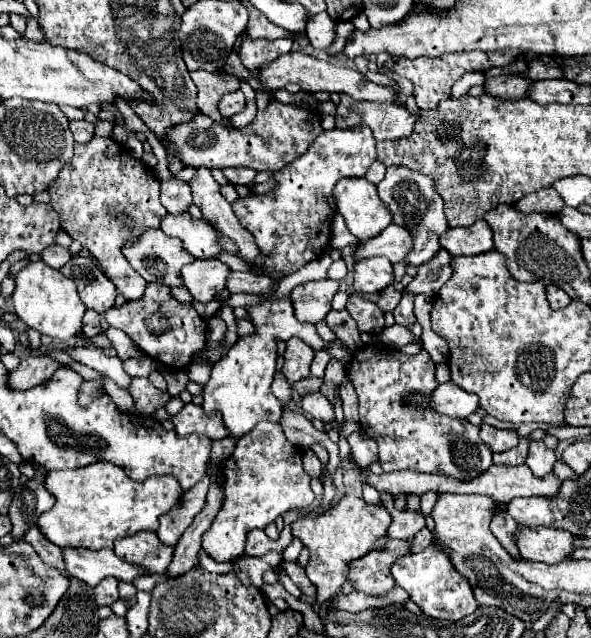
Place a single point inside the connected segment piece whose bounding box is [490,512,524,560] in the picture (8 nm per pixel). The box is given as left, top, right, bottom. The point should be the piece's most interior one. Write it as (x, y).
(505, 528)

